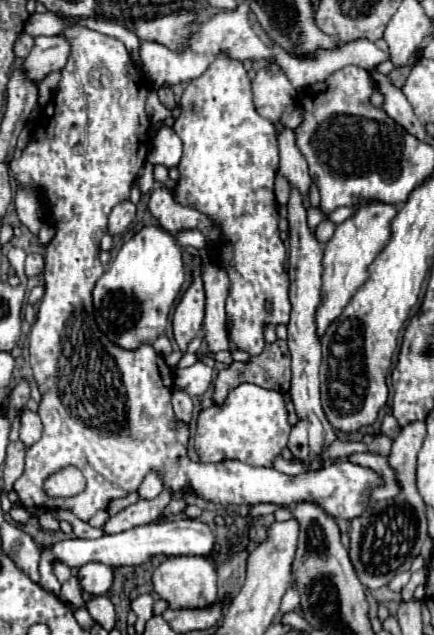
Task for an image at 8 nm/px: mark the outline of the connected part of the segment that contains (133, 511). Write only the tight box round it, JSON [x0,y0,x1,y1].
[102,489,172,535]

